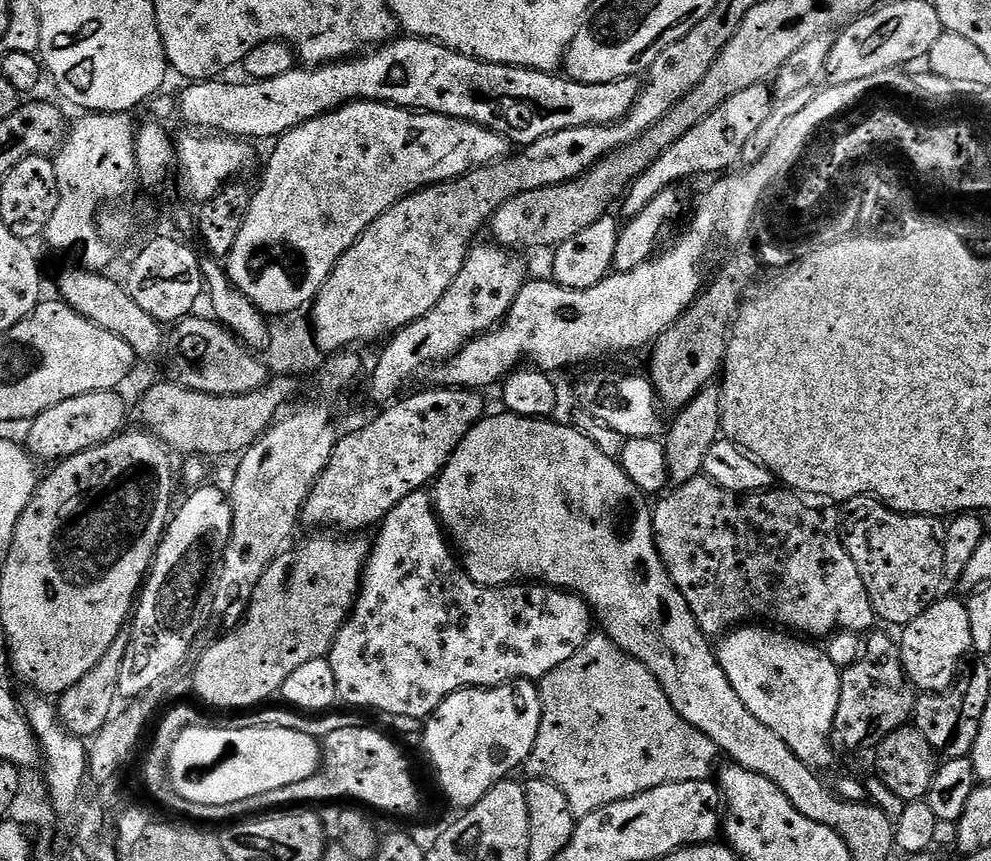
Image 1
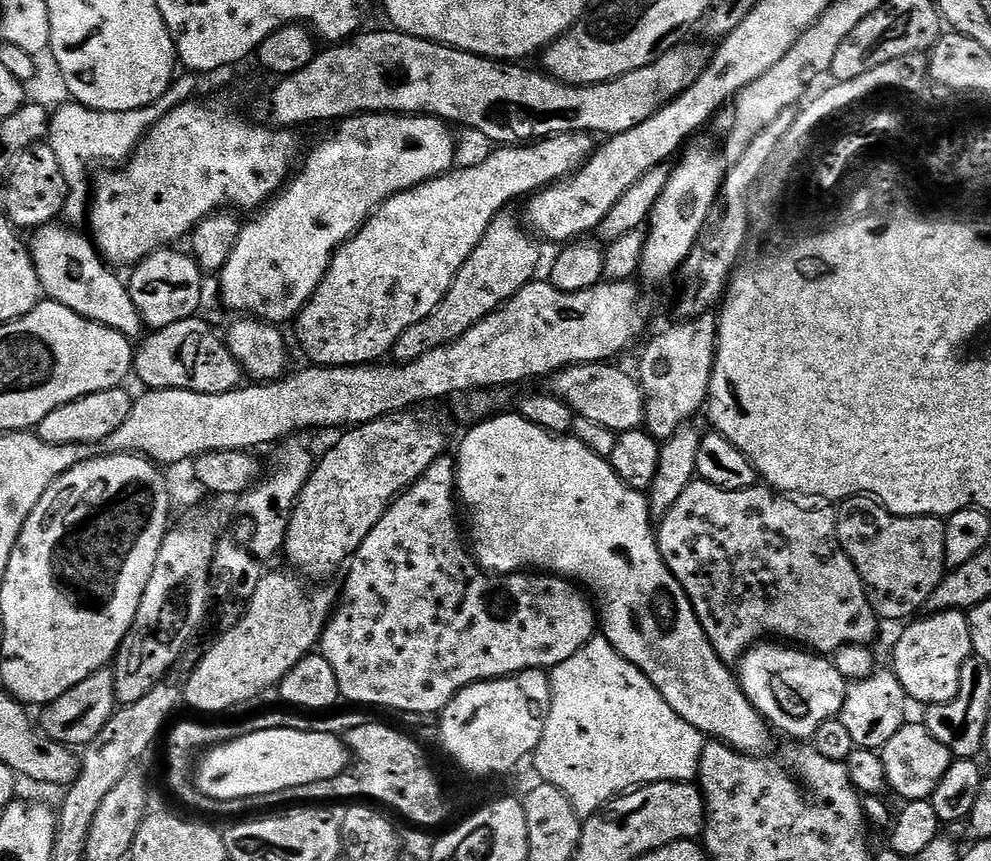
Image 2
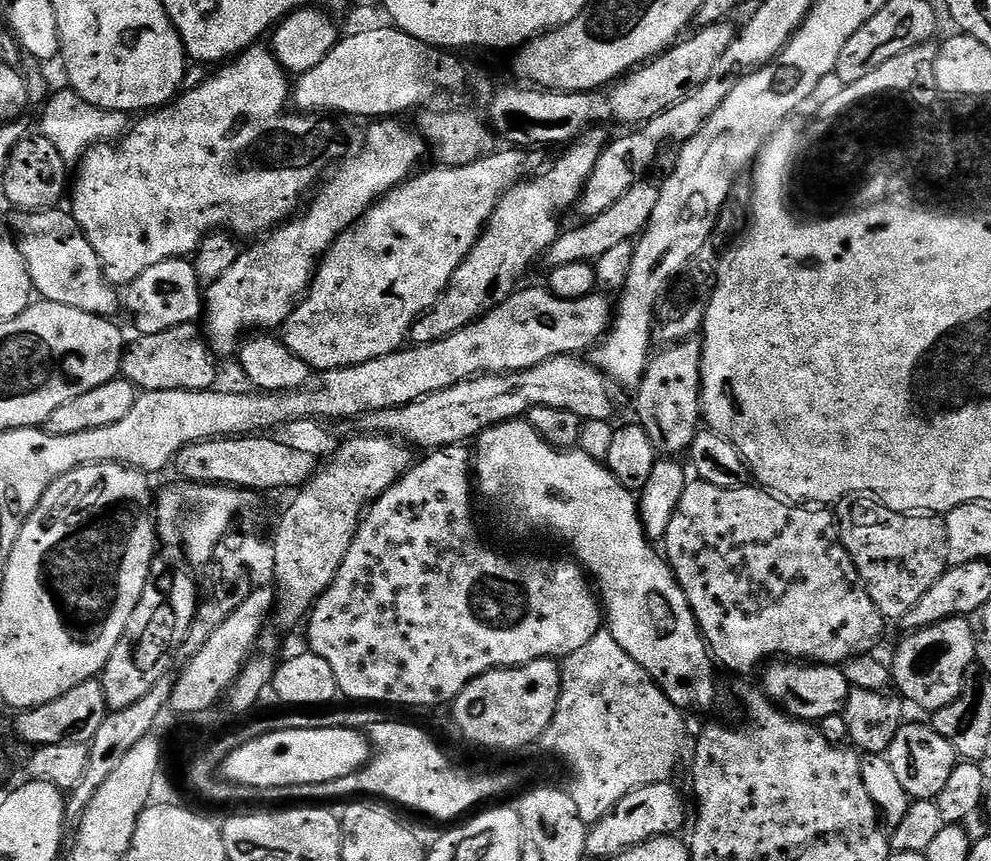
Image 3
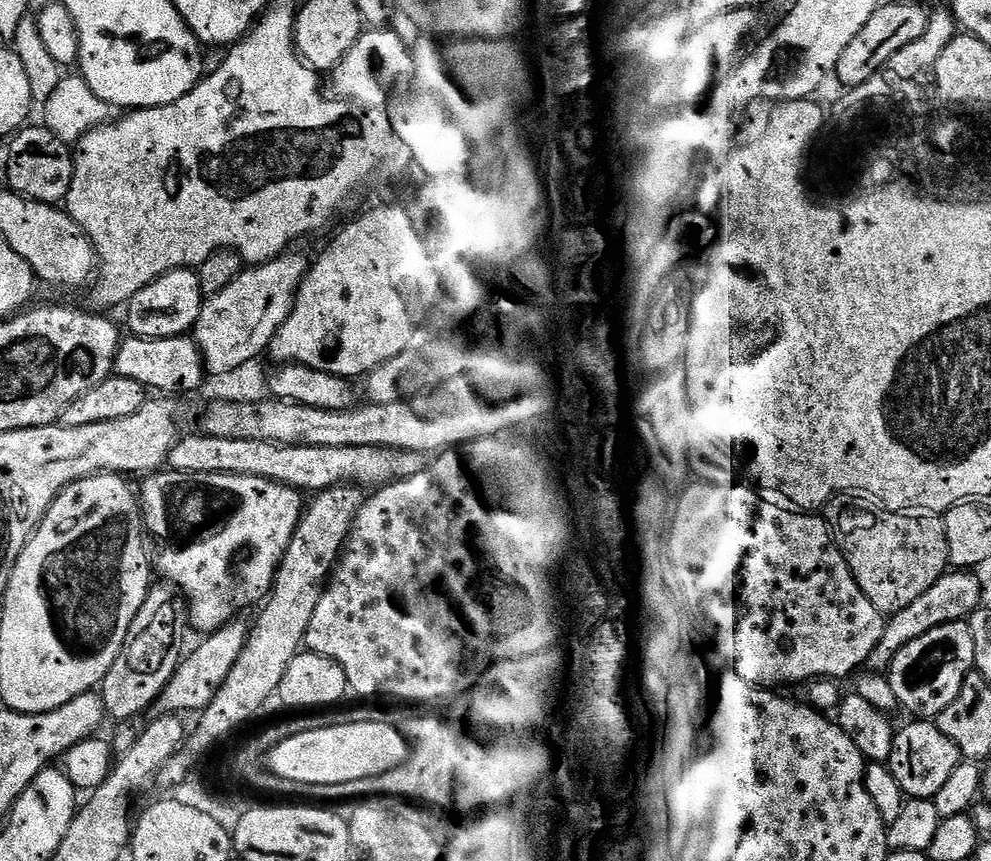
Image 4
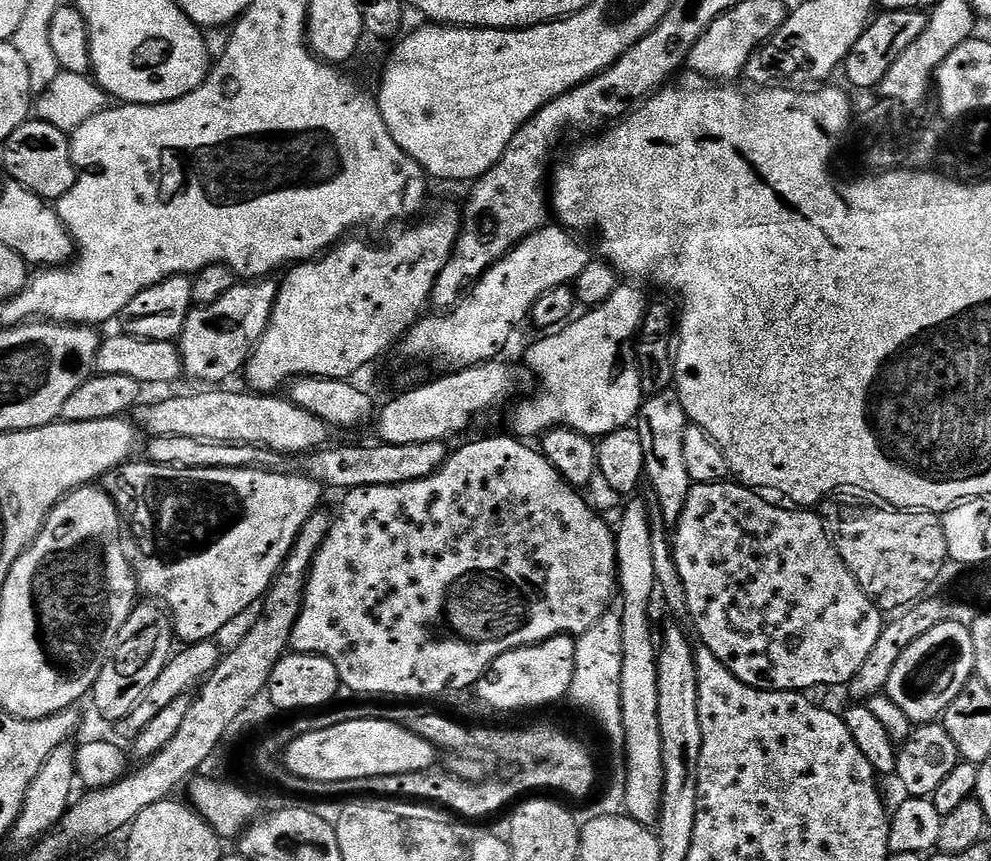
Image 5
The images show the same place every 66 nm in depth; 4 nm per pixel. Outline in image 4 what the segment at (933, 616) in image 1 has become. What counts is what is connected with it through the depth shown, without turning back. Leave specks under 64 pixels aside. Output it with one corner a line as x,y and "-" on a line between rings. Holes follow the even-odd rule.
967,623
943,624
907,644
894,658
887,677
903,711
913,712
916,718
934,718
958,698
962,682
975,667
974,638

